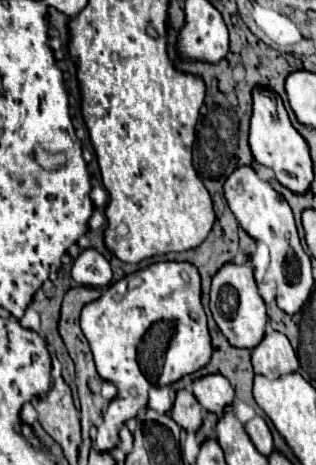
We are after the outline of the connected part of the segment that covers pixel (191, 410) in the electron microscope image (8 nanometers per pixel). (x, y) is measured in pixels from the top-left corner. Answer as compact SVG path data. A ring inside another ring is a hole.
M179 390L175 404L173 404L173 420L185 428L187 432L195 432L201 426L203 420L203 408L195 400L193 392L189 390Z

